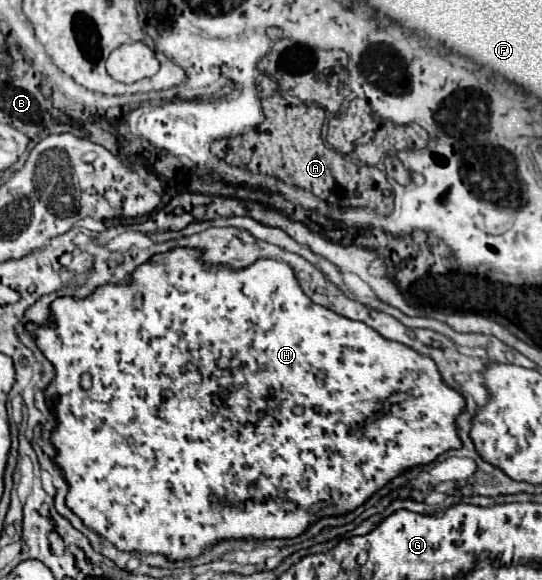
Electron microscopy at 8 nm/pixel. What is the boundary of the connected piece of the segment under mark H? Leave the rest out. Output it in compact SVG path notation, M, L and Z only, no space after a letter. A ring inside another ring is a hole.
M181 246L179 250L167 250L167 254L155 254L151 262L137 266L123 284L103 284L85 298L55 298L49 304L49 314L55 326L27 322L25 330L33 334L37 348L55 368L55 378L45 388L45 400L57 418L57 426L51 432L51 444L55 448L53 462L63 470L65 482L69 484L65 504L87 528L107 538L121 552L165 554L167 560L179 562L197 558L203 550L221 540L297 538L325 516L353 512L405 470L431 464L443 452L463 446L457 434L457 416L465 410L465 398L439 378L435 362L401 342L383 338L365 322L343 318L341 314L311 302L311 298L303 294L295 270L287 262L275 258L259 258L259 262L243 266L243 270L231 270L231 266L207 266L199 258L199 250ZM259 364L265 366L263 372L259 371ZM319 370L325 370L323 386L317 386L315 380ZM85 372L91 374L93 386L91 390L81 392L79 382ZM223 386L231 386L227 404L219 404L217 400L217 392L221 392ZM163 388L173 388L175 396L163 400ZM257 410L265 410L265 418L255 426ZM213 482L225 482L225 496L219 498L219 492L213 490Z

